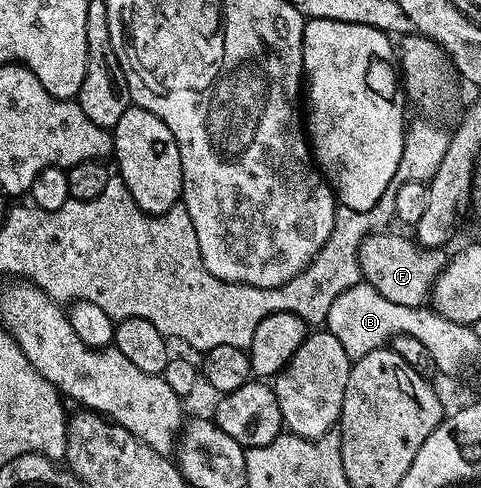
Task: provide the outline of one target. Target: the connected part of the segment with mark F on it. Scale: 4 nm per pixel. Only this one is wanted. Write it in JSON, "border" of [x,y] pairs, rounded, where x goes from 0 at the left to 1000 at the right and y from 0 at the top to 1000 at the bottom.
{"border":[[[788,477],[769,482],[748,510],[753,570],[819,625],[871,629],[896,611],[911,570],[923,559],[931,523],[919,510],[879,510],[859,488]]]}

